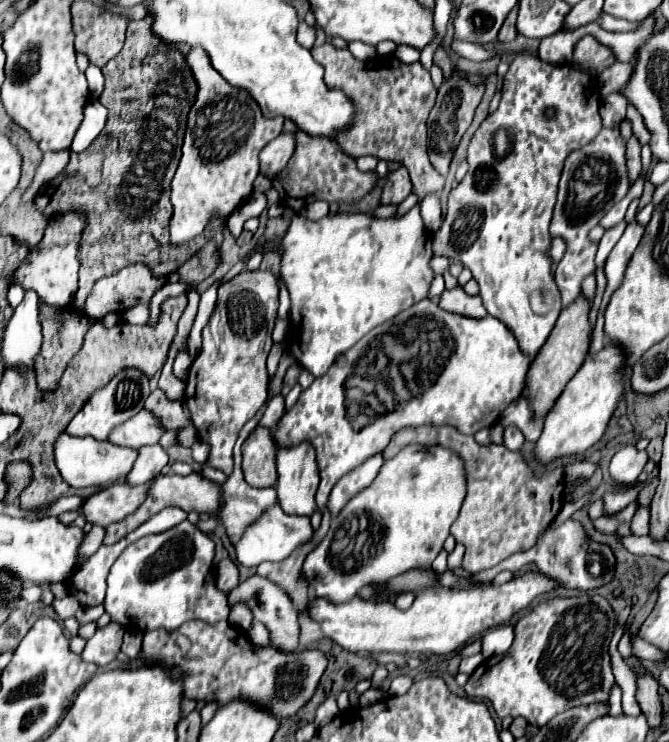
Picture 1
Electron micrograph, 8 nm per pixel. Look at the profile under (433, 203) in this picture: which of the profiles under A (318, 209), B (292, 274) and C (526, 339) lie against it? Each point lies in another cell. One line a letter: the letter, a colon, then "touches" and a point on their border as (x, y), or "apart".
A: apart
B: touches (422, 220)
C: touches (442, 224)

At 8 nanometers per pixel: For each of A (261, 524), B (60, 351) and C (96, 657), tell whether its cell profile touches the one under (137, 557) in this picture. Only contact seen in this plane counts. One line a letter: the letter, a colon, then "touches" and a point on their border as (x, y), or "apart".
A: apart
B: apart
C: touches (118, 624)

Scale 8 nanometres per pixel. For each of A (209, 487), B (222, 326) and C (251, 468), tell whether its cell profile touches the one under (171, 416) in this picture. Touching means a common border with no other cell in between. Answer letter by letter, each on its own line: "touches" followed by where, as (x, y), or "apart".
A: apart
B: touches (188, 410)
C: apart

